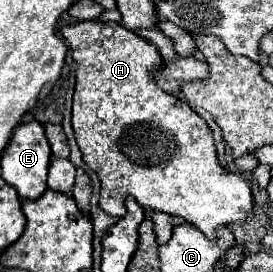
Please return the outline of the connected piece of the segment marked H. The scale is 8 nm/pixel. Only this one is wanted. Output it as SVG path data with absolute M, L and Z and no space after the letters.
M75 22L61 28L61 36L73 50L77 64L77 84L73 94L73 130L75 140L83 152L83 160L101 180L99 206L111 216L125 214L125 198L133 196L141 206L181 216L199 228L209 240L217 238L217 228L229 224L243 224L253 216L253 192L249 178L225 170L217 160L213 130L195 114L187 102L163 92L153 76L161 70L165 60L159 48L123 28L117 22Z

